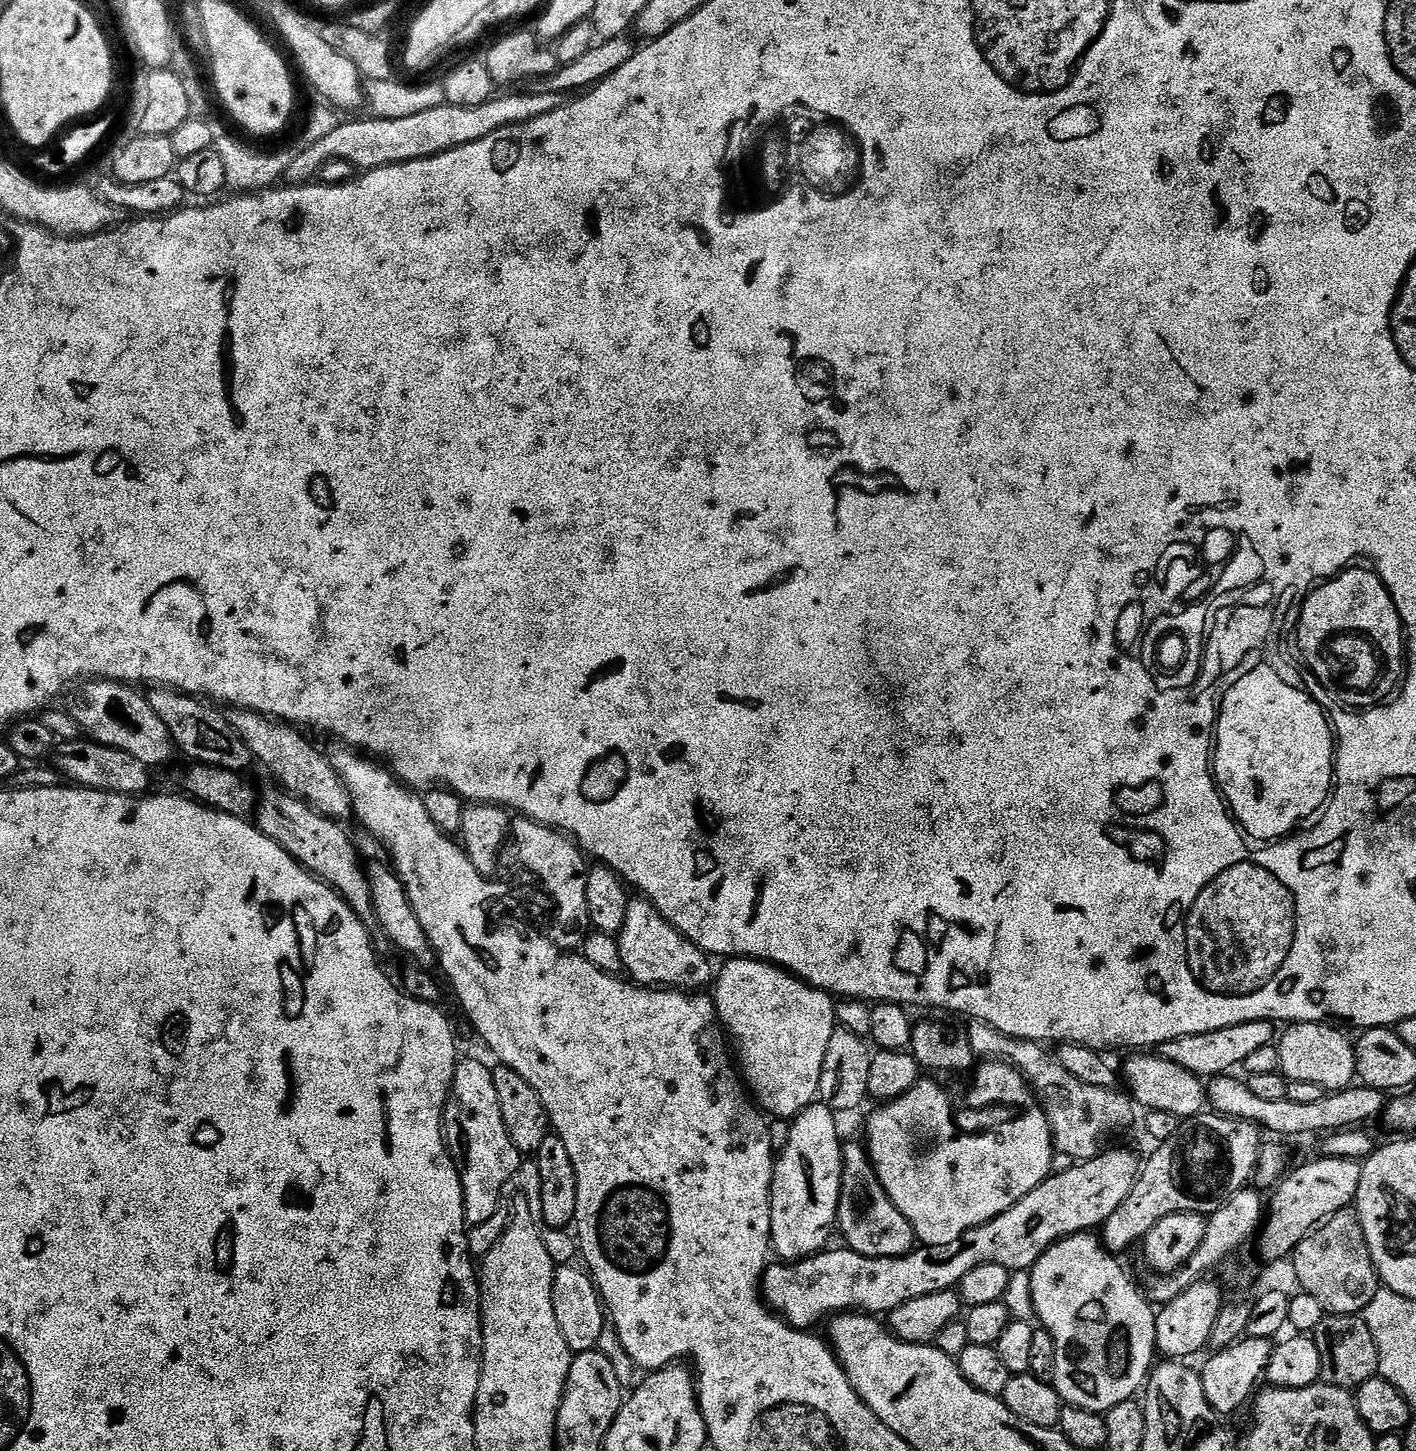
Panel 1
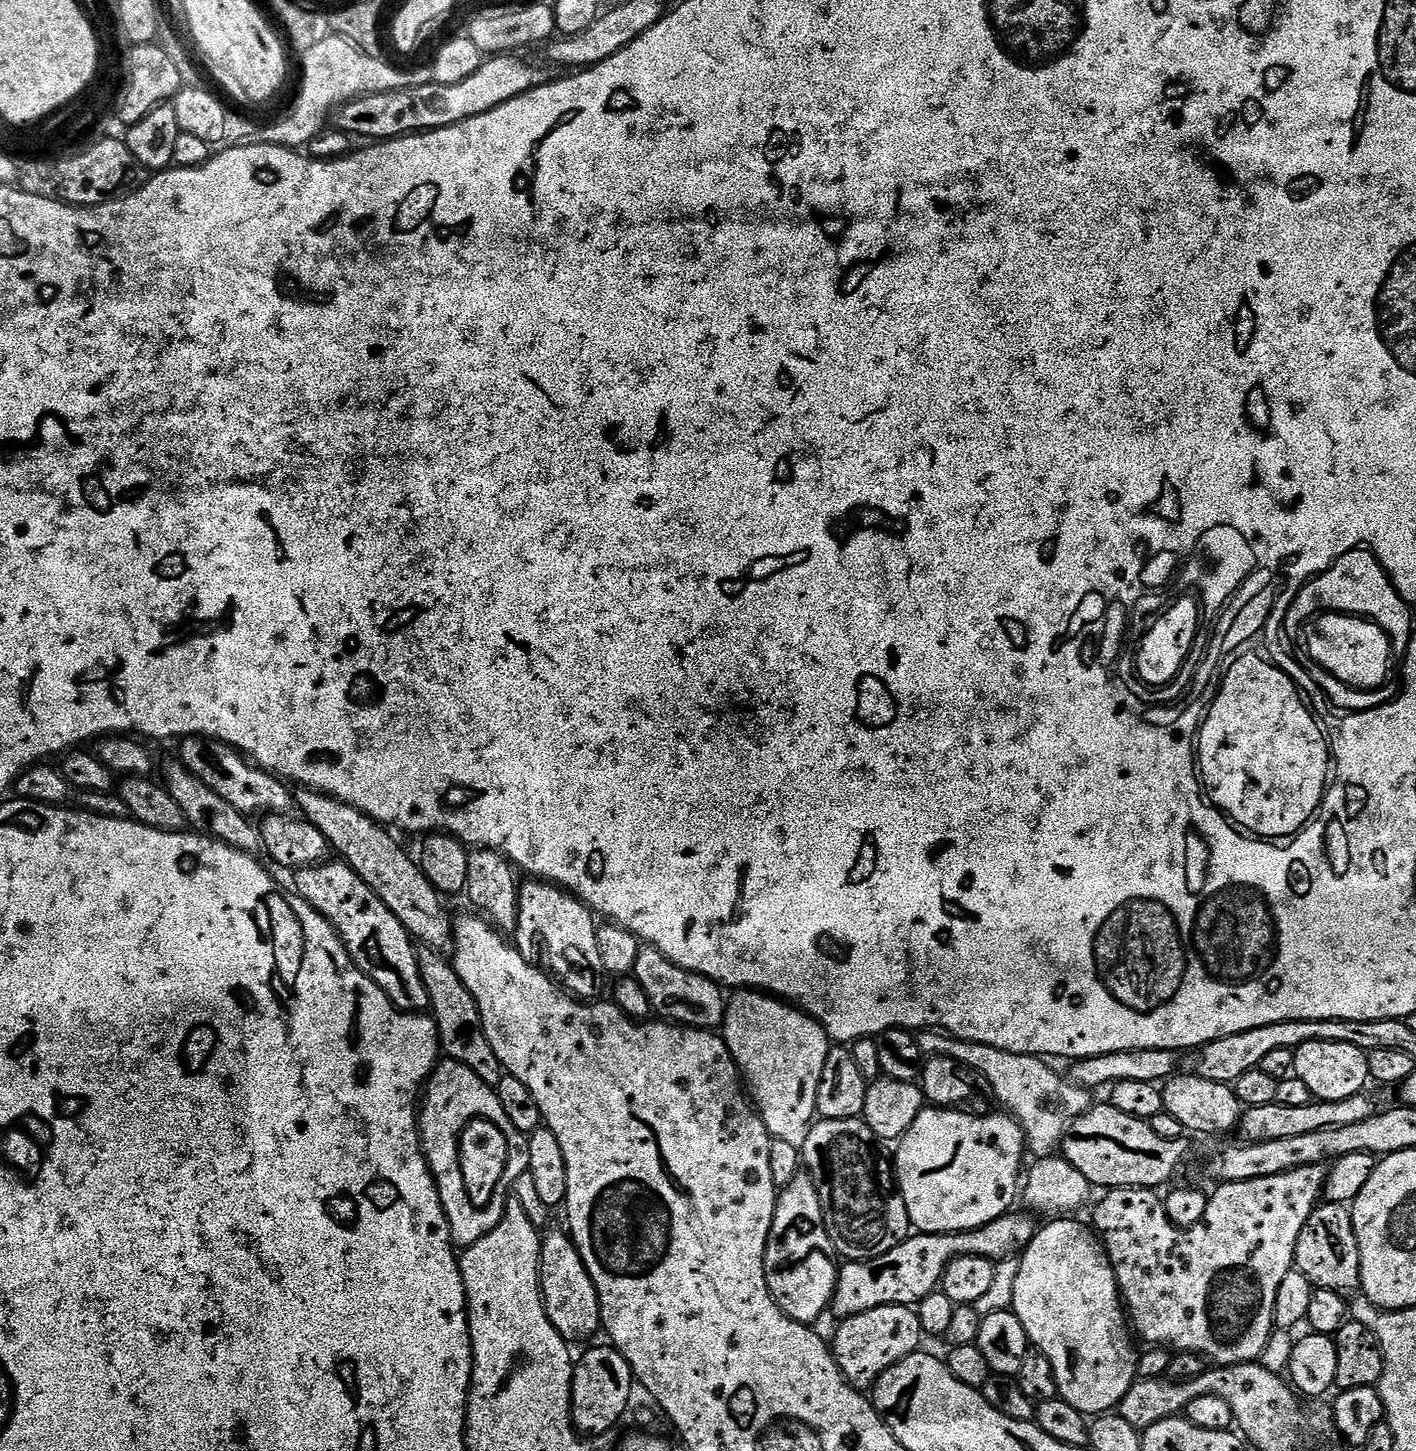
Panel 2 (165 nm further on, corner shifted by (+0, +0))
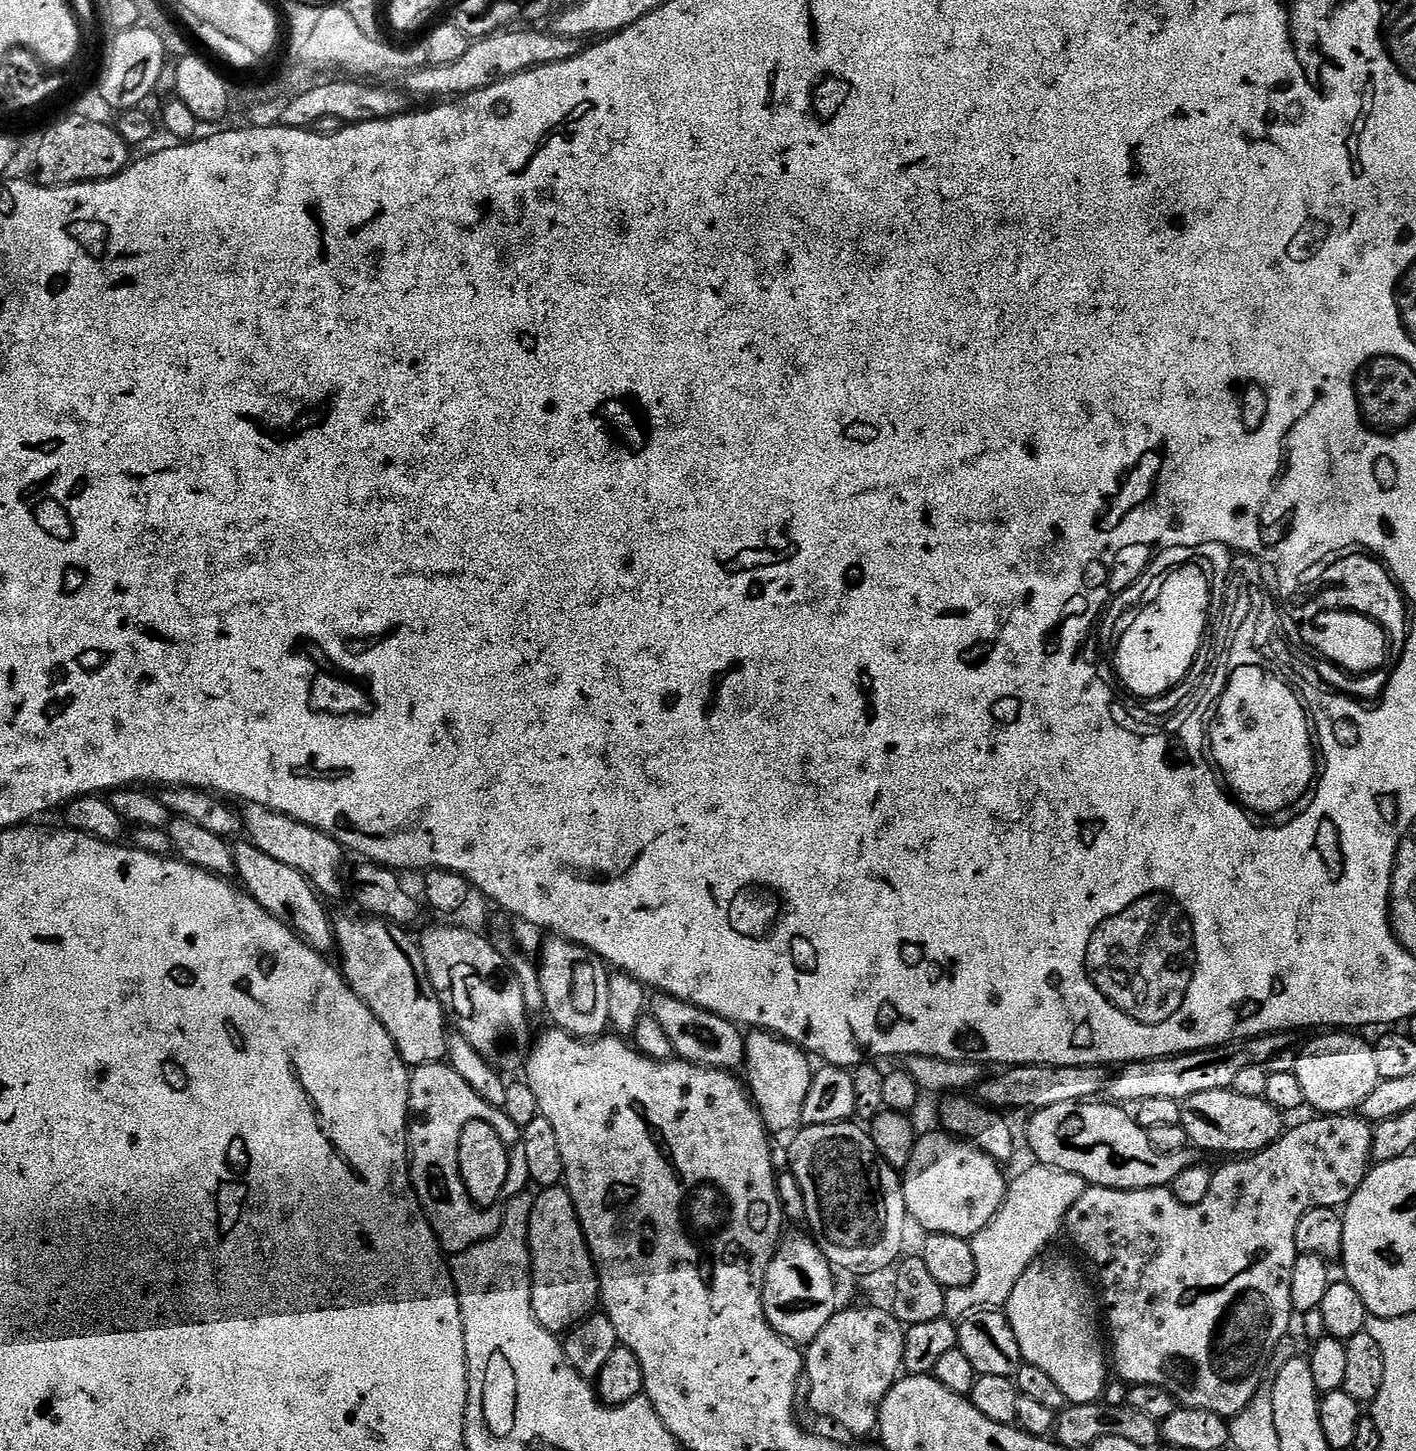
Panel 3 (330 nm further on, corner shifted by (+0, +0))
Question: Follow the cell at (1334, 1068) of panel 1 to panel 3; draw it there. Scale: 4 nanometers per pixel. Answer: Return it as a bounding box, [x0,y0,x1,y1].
[1296,1034,1381,1114]

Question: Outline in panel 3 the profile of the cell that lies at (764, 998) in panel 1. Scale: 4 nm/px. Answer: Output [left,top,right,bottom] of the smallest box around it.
[743,1030,814,1133]

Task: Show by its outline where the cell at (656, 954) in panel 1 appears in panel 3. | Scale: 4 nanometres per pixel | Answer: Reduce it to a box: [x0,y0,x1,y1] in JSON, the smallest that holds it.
[650,994,746,1070]

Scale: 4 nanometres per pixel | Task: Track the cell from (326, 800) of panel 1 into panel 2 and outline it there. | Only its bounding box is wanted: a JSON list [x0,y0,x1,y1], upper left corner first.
[295,790,454,950]

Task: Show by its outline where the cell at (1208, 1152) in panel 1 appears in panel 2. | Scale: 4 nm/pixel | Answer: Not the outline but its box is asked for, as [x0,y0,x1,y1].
[1238,1091,1378,1144]

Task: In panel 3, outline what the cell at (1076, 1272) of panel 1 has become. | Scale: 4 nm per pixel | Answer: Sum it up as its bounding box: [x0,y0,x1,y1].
[1006,1258,1110,1405]

